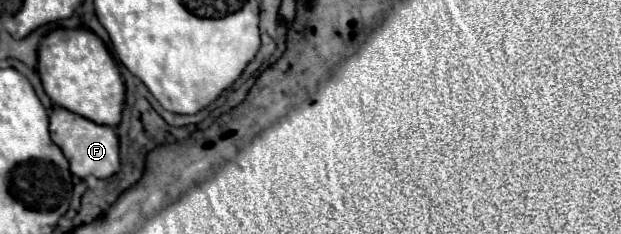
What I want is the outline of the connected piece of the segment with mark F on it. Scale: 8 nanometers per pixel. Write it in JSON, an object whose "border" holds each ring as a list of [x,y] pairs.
{"border":[[[54,107],[52,115],[50,115],[50,135],[52,135],[52,141],[66,155],[66,159],[70,163],[70,171],[80,179],[84,179],[88,175],[112,177],[120,167],[118,137],[116,137],[116,131],[108,125],[98,125],[98,123],[84,119],[76,113],[70,113],[62,107]]]}

